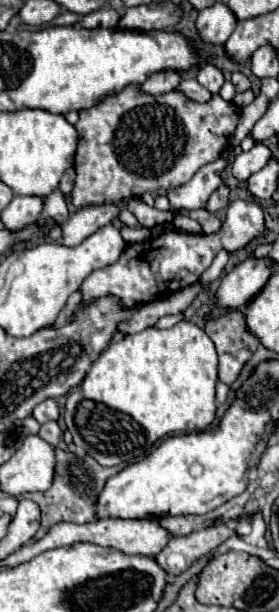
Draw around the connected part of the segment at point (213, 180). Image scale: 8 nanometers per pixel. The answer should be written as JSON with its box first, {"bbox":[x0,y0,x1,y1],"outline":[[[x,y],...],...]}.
{"bbox":[167,157,227,215],"outline":[[[219,157],[217,161],[207,163],[205,167],[201,167],[201,169],[191,177],[189,183],[171,189],[171,191],[167,193],[169,203],[171,203],[171,213],[173,213],[173,215],[179,215],[183,209],[195,211],[195,209],[205,207],[209,195],[211,195],[219,185],[223,185],[223,179],[221,179],[219,175],[221,175],[221,171],[223,171],[225,167],[227,167],[227,161]]]}

